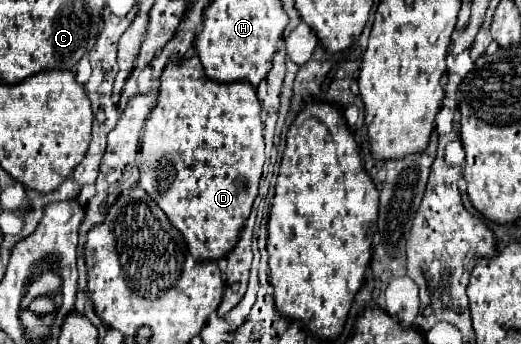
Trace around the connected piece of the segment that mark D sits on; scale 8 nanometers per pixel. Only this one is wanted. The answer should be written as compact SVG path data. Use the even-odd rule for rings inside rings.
M197 55L177 63L169 61L159 81L157 103L151 109L143 131L139 187L145 189L153 201L157 201L169 221L183 233L193 257L201 261L217 261L237 243L239 231L245 225L257 197L265 163L261 105L253 85L247 81L217 83L209 79Z

